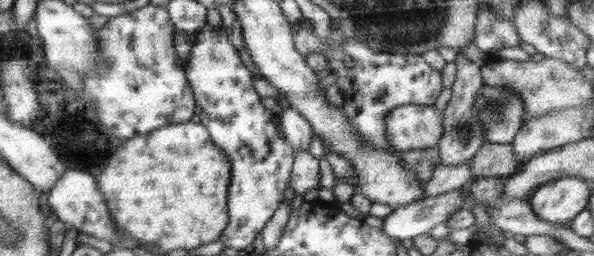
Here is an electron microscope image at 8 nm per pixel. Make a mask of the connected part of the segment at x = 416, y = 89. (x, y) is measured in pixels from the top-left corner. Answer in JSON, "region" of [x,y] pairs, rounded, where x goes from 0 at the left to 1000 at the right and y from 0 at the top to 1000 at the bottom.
{"region":[[[582,152],[577,172],[552,188],[545,215],[566,297],[566,336],[579,375],[576,453],[582,453],[603,508],[609,547],[630,586],[667,602],[680,648],[697,664],[700,695],[719,715],[731,660],[742,641],[736,574],[673,586],[657,566],[650,535],[650,453],[657,430],[682,410],[731,410],[742,367],[744,285],[721,254],[710,215],[657,211],[650,199],[623,195],[616,168]]]}

